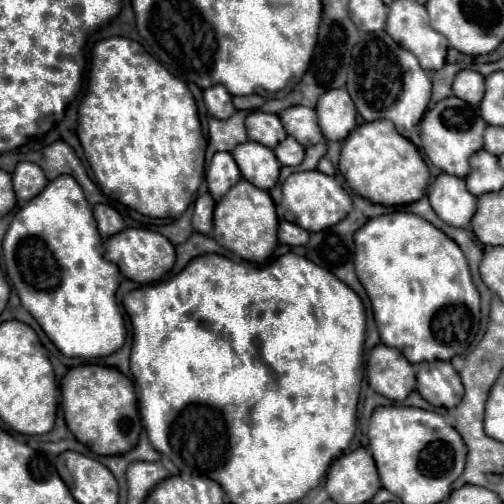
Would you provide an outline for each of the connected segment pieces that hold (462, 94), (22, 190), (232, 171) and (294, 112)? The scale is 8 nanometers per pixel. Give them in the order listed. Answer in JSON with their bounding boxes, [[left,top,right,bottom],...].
[[454,71,484,105],[12,161,48,203],[206,153,240,201],[280,105,324,147]]

